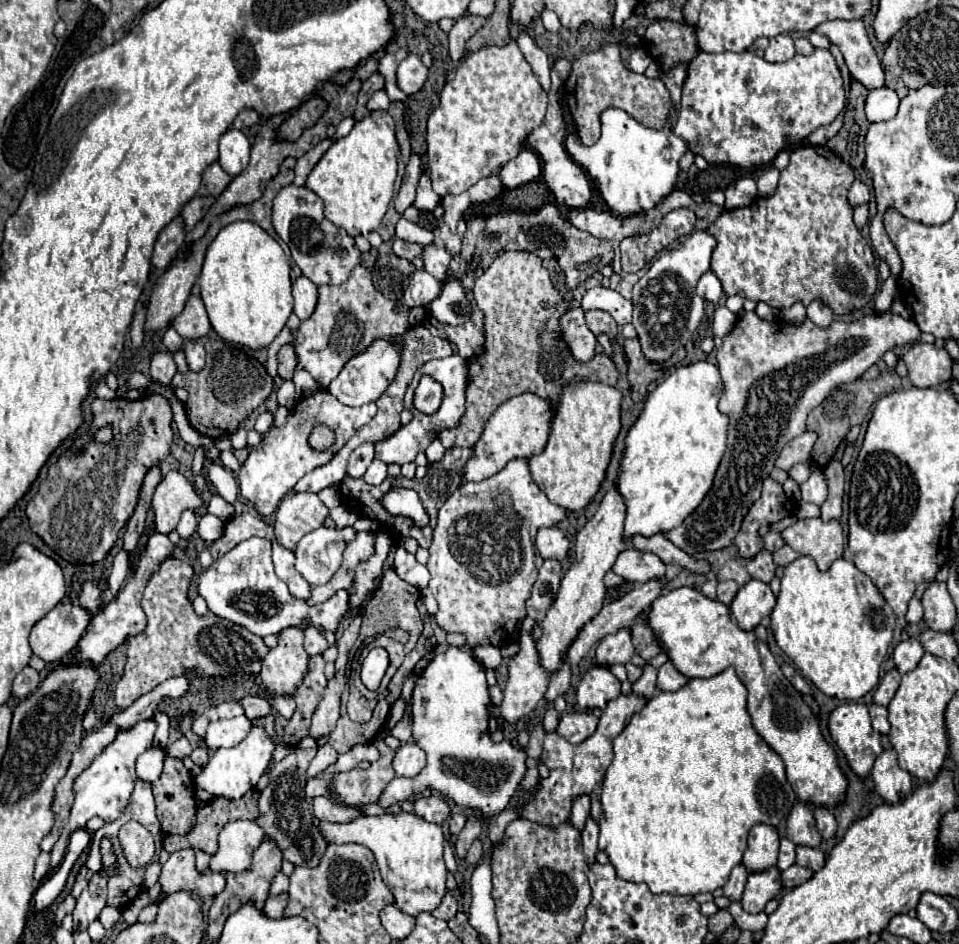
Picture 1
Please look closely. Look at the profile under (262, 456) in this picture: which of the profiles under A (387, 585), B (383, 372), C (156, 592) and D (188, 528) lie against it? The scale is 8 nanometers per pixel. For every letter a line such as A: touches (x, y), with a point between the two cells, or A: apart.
A: apart
B: touches (345, 403)
C: apart
D: apart

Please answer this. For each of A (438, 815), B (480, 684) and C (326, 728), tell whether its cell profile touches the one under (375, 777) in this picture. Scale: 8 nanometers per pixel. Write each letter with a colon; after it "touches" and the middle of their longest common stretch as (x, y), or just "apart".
A: apart
B: touches (384, 788)
C: apart

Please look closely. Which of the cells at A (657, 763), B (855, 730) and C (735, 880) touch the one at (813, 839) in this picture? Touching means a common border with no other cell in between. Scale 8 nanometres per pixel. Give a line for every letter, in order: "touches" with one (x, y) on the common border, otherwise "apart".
A: touches (790, 810)
B: apart
C: apart

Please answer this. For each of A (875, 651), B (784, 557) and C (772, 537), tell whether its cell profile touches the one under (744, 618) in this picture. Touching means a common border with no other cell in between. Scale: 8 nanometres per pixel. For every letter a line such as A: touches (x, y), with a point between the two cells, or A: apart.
A: touches (773, 607)
B: apart
C: apart

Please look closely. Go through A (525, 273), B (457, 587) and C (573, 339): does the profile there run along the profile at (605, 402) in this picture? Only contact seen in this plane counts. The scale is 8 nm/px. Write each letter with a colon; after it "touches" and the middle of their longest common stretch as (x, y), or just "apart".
A: touches (585, 380)
B: touches (543, 491)
C: apart

